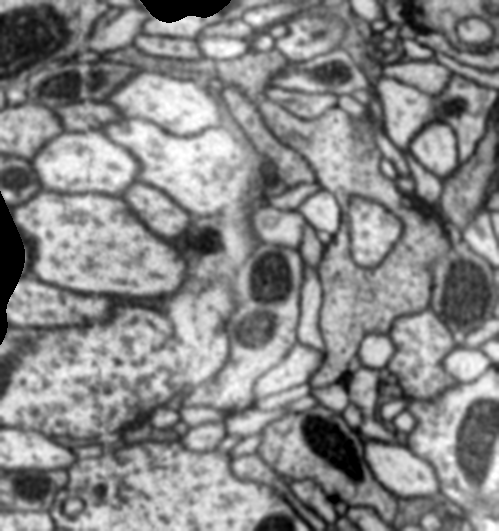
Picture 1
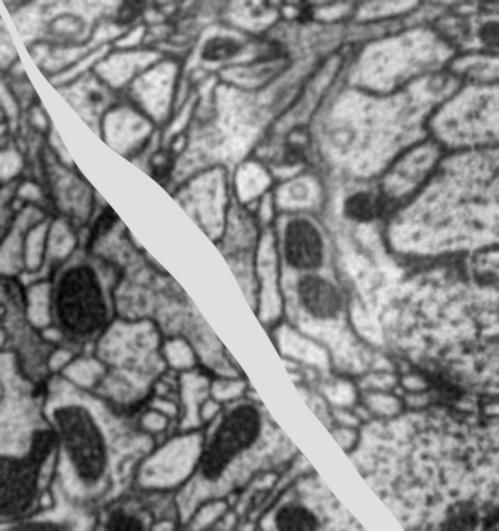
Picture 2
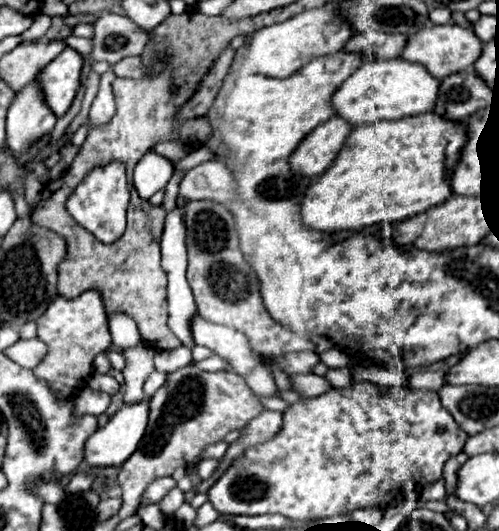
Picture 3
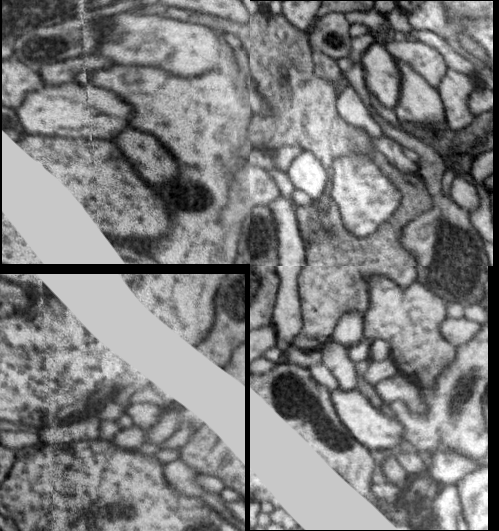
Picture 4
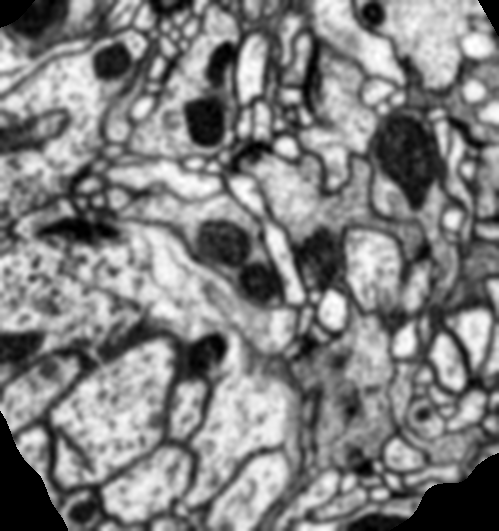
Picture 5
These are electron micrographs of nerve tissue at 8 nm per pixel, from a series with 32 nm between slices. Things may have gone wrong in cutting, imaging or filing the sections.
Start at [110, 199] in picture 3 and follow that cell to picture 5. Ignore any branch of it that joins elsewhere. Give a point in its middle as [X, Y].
[375, 274]

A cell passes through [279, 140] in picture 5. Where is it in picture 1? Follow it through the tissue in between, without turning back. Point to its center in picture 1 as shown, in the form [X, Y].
[375, 350]

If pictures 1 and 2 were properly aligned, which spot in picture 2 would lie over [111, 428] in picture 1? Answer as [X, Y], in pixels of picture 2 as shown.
[468, 387]

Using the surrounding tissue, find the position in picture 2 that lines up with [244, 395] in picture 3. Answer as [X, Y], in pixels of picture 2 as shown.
[324, 410]

